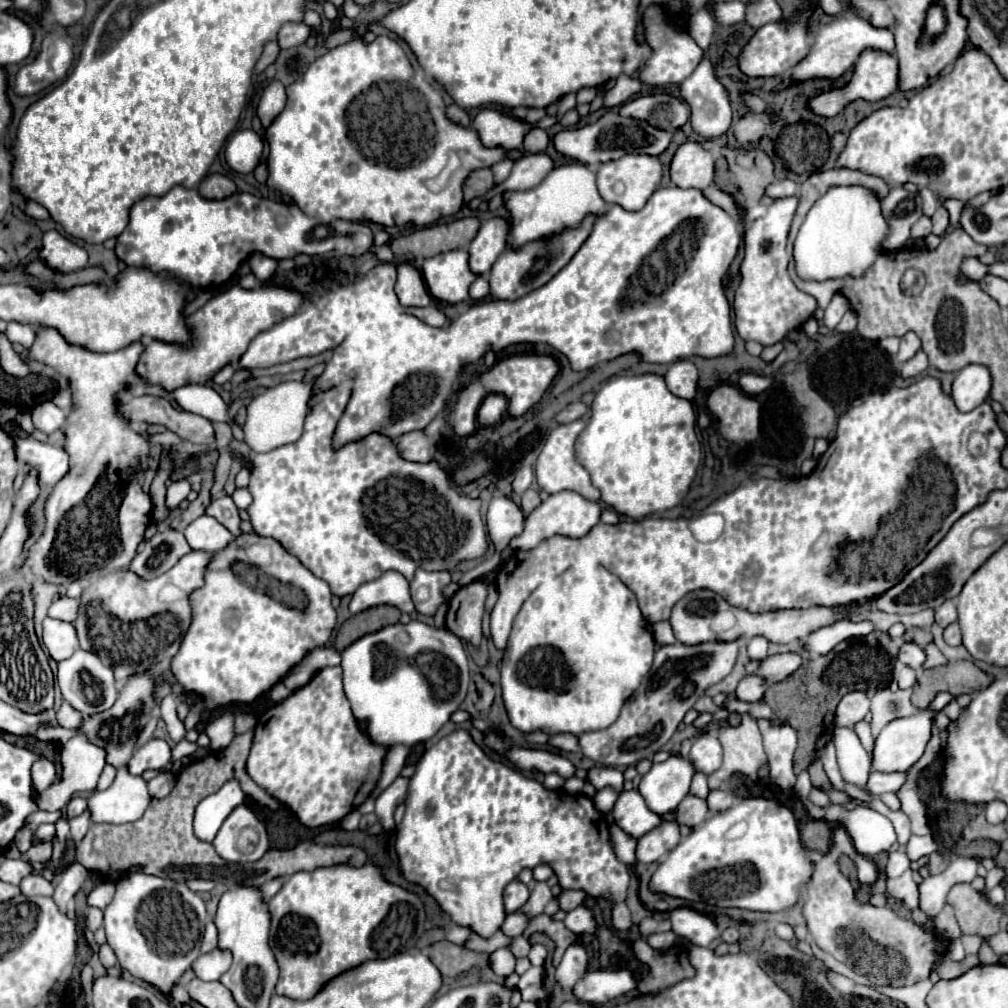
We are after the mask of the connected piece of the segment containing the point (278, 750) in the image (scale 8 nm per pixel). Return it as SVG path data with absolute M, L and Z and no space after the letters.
M331 666L319 670L307 686L259 718L251 752L263 752L263 756L249 756L247 774L273 798L287 804L305 826L317 828L339 822L371 794L387 748L371 742L359 730L343 692L341 666Z

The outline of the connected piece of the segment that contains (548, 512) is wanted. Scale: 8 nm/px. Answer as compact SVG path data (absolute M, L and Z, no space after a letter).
M559 492L559 494L551 494L539 508L535 508L535 512L531 512L525 518L525 530L521 536L517 536L515 540L511 540L511 548L513 550L531 550L535 548L541 540L551 538L555 534L561 536L569 536L569 538L583 538L593 526L597 526L601 520L601 506L597 502L591 502L587 498L583 498L577 492Z

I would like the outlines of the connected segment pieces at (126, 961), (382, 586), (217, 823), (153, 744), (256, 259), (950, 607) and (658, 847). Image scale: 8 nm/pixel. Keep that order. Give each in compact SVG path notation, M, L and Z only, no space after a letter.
M125 874L117 884L113 902L105 908L107 944L117 954L121 968L131 972L135 978L153 984L163 994L169 994L171 986L179 980L179 976L185 970L189 970L191 962L199 956L205 922L207 922L207 910L199 894L191 892L183 882L173 882L171 878L159 878L151 874Z
M383 572L379 578L361 584L349 604L351 614L359 614L373 606L389 604L399 608L401 612L411 614L415 610L413 600L409 596L409 582L399 572Z
M237 780L223 784L215 794L201 800L199 806L195 808L195 818L193 818L195 836L203 842L213 842L225 818L237 806L241 806L243 800L245 800L245 794Z
M151 738L143 748L139 748L133 758L127 764L131 768L131 774L141 776L145 770L173 770L171 760L171 746L161 738Z
M253 252L253 254L247 258L247 264L251 266L253 274L255 274L261 282L269 280L269 278L273 276L275 268L277 268L277 260L273 260L273 258L269 258L269 256L261 254L261 252Z
M947 600L947 604L941 604L941 606L935 610L935 622L937 622L941 628L953 624L955 620L957 620L955 600Z
M661 822L659 828L653 828L639 838L637 860L639 862L657 862L661 856L671 852L679 844L679 826L677 822Z

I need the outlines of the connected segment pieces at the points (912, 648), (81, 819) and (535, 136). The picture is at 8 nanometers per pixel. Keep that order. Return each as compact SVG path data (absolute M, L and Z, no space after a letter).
M909 642L909 644L903 644L903 646L901 646L901 650L899 650L899 660L917 670L917 668L923 668L927 656L925 656L925 650L923 650L921 646Z
M83 812L83 814L77 816L77 818L71 818L71 820L69 820L69 826L71 826L71 838L73 838L75 842L83 840L85 834L87 834L87 830L89 830L89 826L91 826L89 812Z
M535 128L535 130L531 130L531 132L525 136L523 148L525 148L527 152L531 152L531 154L537 154L537 152L545 152L547 146L549 146L549 142L551 142L549 134L547 134L545 130L541 130L541 128Z

